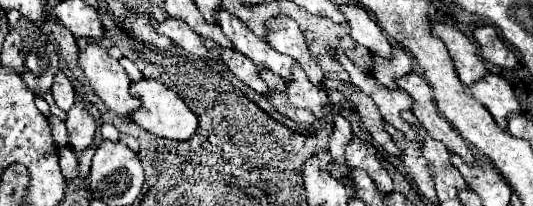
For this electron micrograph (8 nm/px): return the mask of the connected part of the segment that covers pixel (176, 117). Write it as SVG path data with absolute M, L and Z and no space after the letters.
M142 78L142 80L130 84L130 92L136 98L140 98L140 104L142 104L136 112L130 114L130 118L136 124L140 124L144 130L148 130L160 138L170 138L170 140L188 140L194 136L196 126L198 126L196 114L182 102L182 98L176 92L168 90L162 82Z

